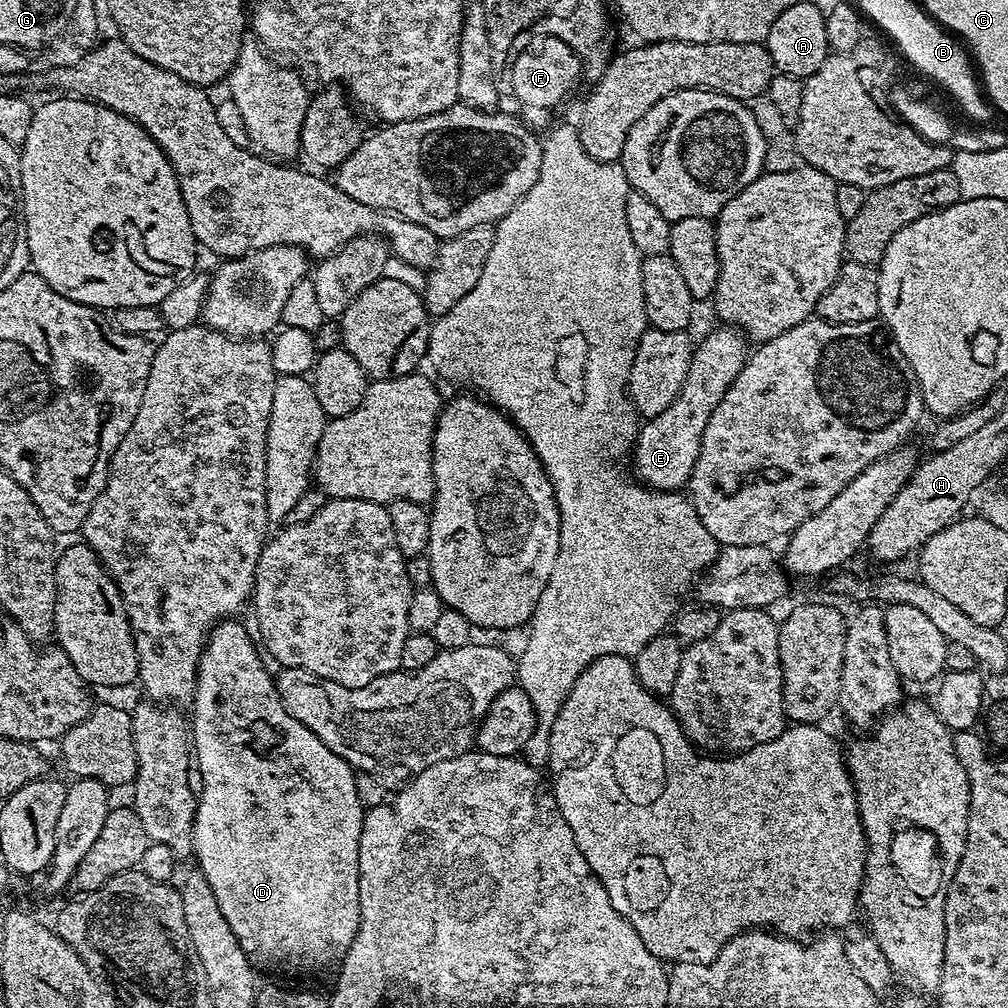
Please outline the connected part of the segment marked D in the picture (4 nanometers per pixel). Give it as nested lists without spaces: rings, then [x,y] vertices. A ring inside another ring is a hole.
[[[225,618],[212,629],[212,633],[208,636],[208,641],[204,643],[204,653],[200,659],[200,665],[196,671],[196,695],[193,697],[191,706],[192,714],[190,713],[191,727],[191,743],[194,745],[194,760],[202,770],[203,785],[202,792],[198,795],[199,804],[196,810],[196,820],[193,822],[193,844],[192,852],[194,856],[200,859],[198,864],[199,869],[204,873],[207,881],[211,884],[211,889],[215,892],[215,897],[218,898],[218,904],[224,913],[226,920],[230,922],[230,928],[234,930],[237,938],[240,939],[240,945],[245,954],[253,965],[260,964],[277,964],[280,968],[305,968],[308,972],[320,972],[323,968],[339,965],[346,953],[350,950],[350,946],[354,942],[354,938],[358,934],[358,926],[360,925],[360,895],[358,894],[358,842],[362,838],[362,822],[364,821],[365,809],[358,802],[358,789],[355,788],[356,772],[351,764],[347,764],[345,760],[338,754],[334,754],[334,750],[330,750],[330,746],[326,746],[326,742],[322,742],[322,738],[318,738],[318,734],[314,734],[302,722],[298,722],[298,718],[294,718],[286,710],[286,706],[282,702],[282,698],[276,689],[276,681],[273,673],[268,670],[261,656],[261,649],[258,647],[257,641],[252,640],[245,625],[236,618]]]

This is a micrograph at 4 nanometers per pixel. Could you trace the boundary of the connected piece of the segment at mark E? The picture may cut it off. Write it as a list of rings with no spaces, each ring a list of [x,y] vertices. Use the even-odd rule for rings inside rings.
[[[716,326],[704,341],[697,343],[692,350],[690,370],[686,370],[686,382],[682,382],[682,390],[662,410],[662,414],[645,419],[636,435],[635,445],[630,453],[631,471],[639,483],[658,488],[662,492],[673,492],[687,485],[694,462],[698,462],[698,454],[702,450],[702,434],[706,430],[706,422],[710,414],[714,414],[714,406],[722,402],[722,394],[730,390],[734,378],[742,370],[746,359],[744,344],[746,337],[739,328]]]

